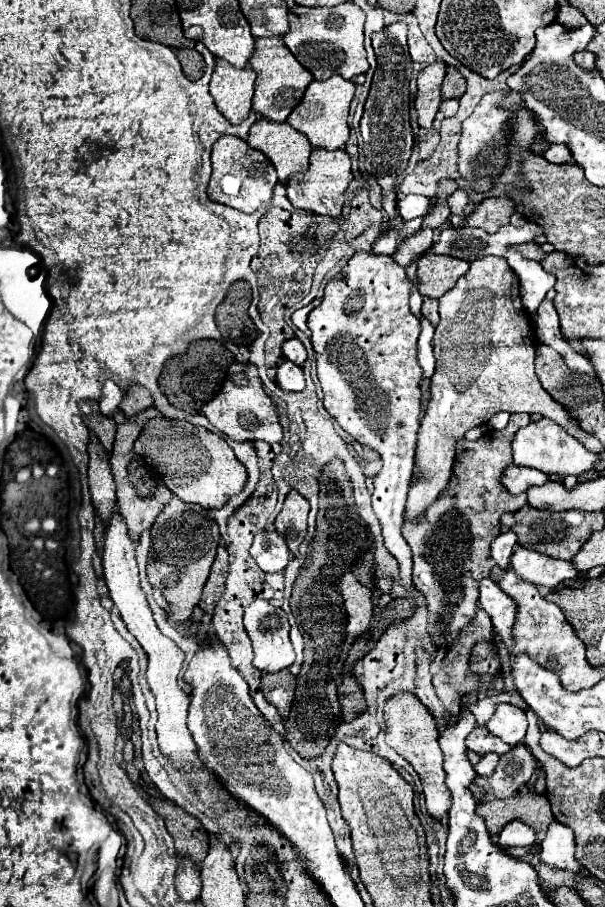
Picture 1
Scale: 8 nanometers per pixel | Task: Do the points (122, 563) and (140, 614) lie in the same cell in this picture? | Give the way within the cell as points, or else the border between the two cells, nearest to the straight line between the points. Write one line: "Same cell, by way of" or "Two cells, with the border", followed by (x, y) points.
Same cell, by way of (124, 589)

